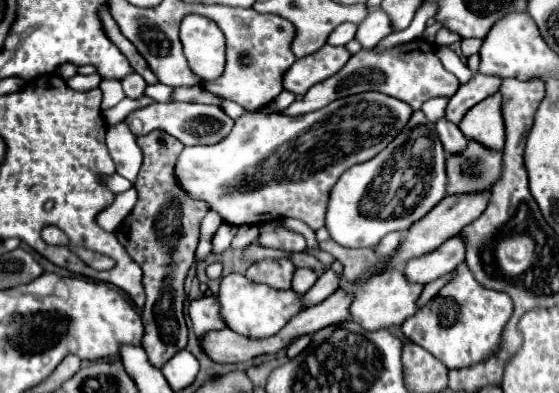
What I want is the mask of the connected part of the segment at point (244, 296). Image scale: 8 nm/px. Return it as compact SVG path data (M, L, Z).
M228 275L222 279L218 291L218 303L220 303L220 317L226 323L226 327L250 339L272 337L296 313L302 311L300 295L294 293L292 289L278 291L278 289L268 289L268 285L252 285L246 281L244 275Z

